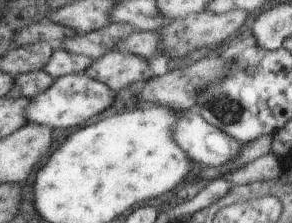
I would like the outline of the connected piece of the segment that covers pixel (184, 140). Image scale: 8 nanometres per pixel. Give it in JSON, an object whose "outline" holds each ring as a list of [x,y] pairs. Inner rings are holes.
{"outline":[[[186,110],[174,126],[174,139],[195,162],[203,167],[221,168],[235,162],[242,144],[230,134],[214,127],[200,115]]]}

